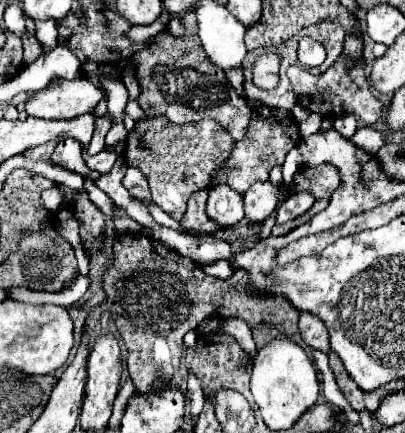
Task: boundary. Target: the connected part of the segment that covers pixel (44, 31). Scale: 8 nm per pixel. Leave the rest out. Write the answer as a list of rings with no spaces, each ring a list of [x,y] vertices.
[[[45,21],[45,23],[35,23],[35,37],[39,39],[39,43],[43,45],[43,51],[51,51],[53,47],[57,47],[57,25],[55,21]]]

